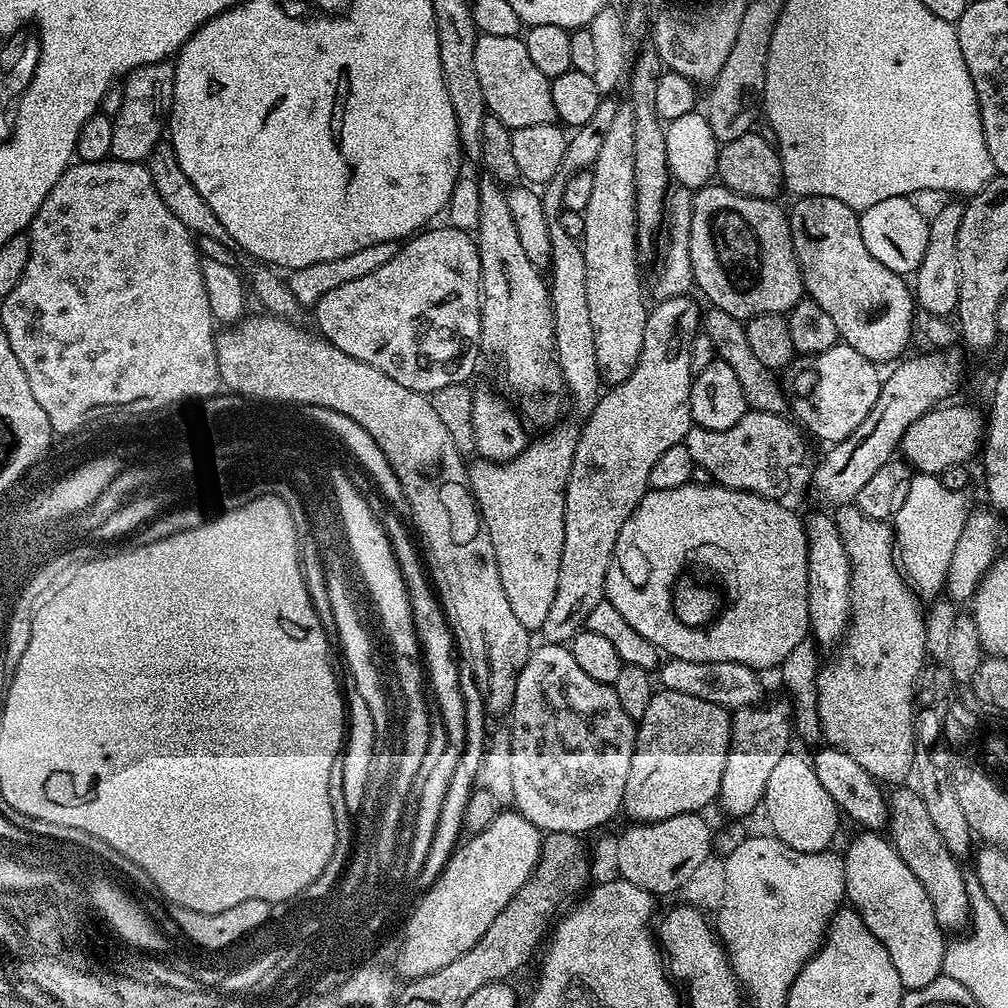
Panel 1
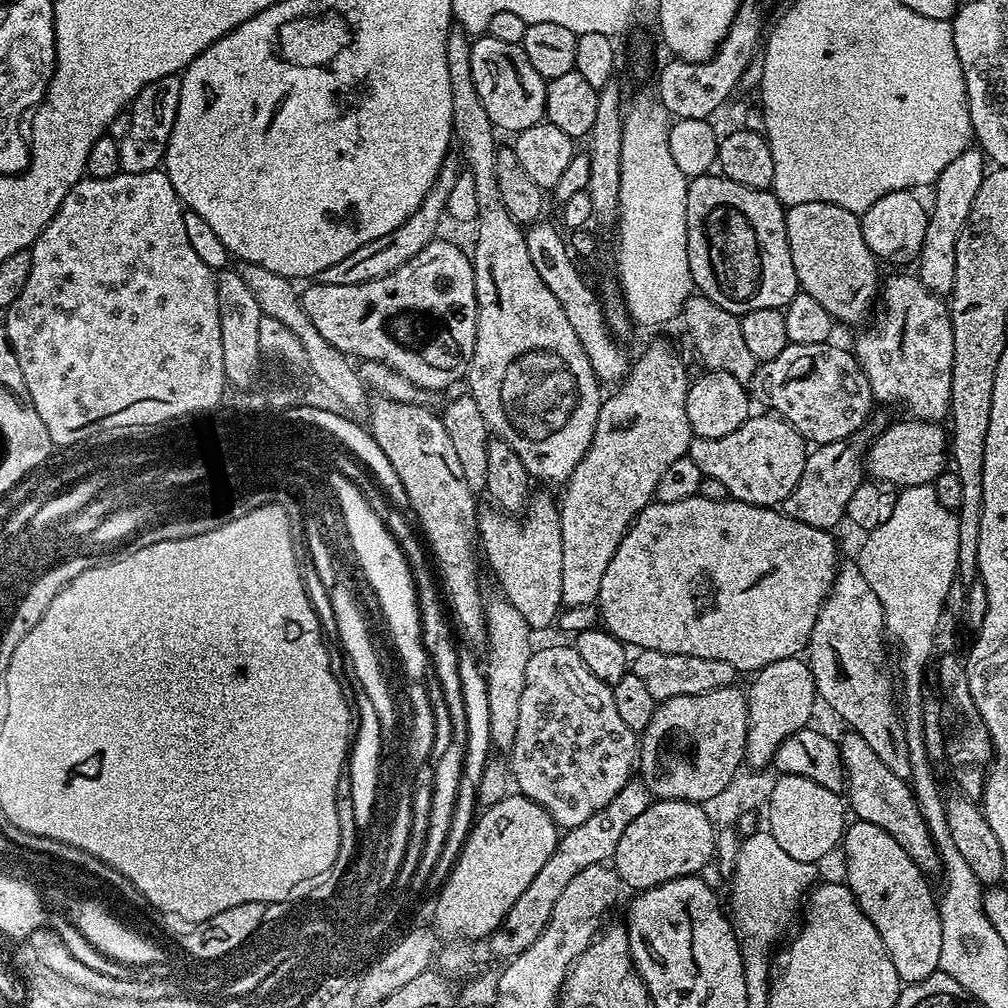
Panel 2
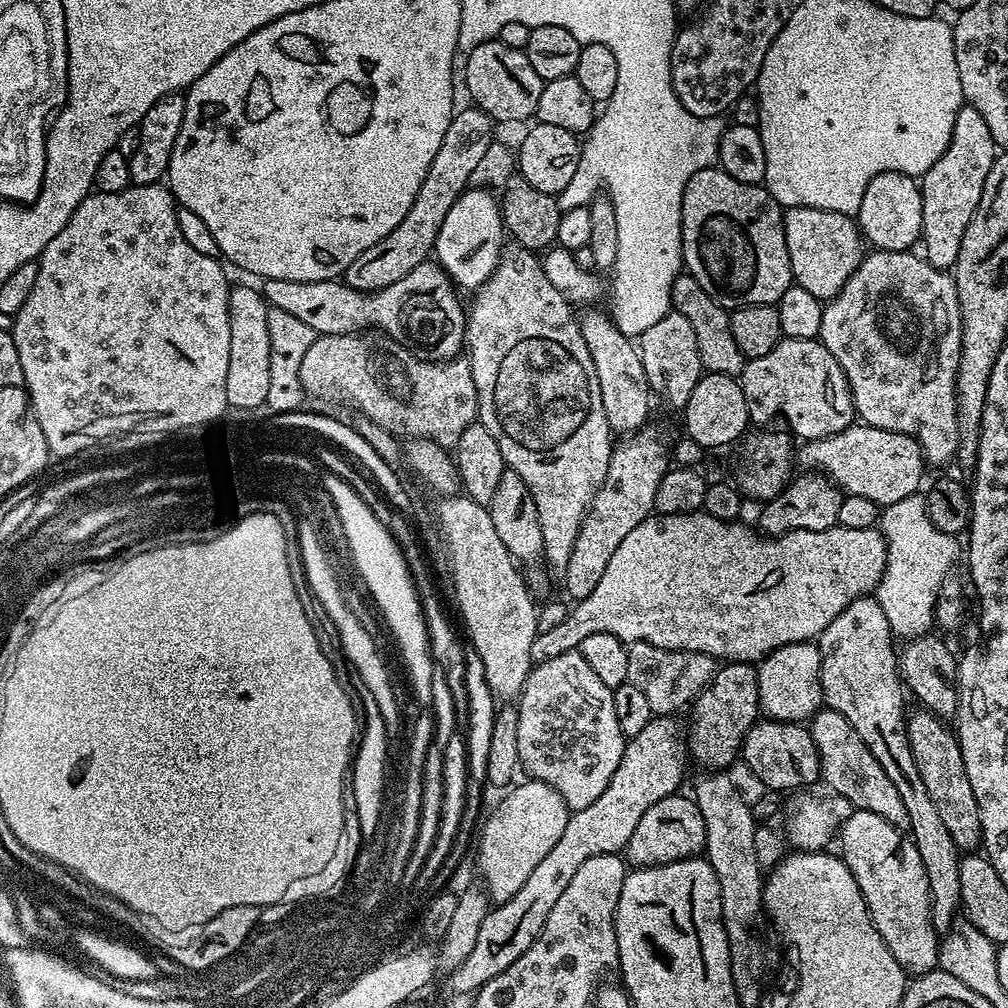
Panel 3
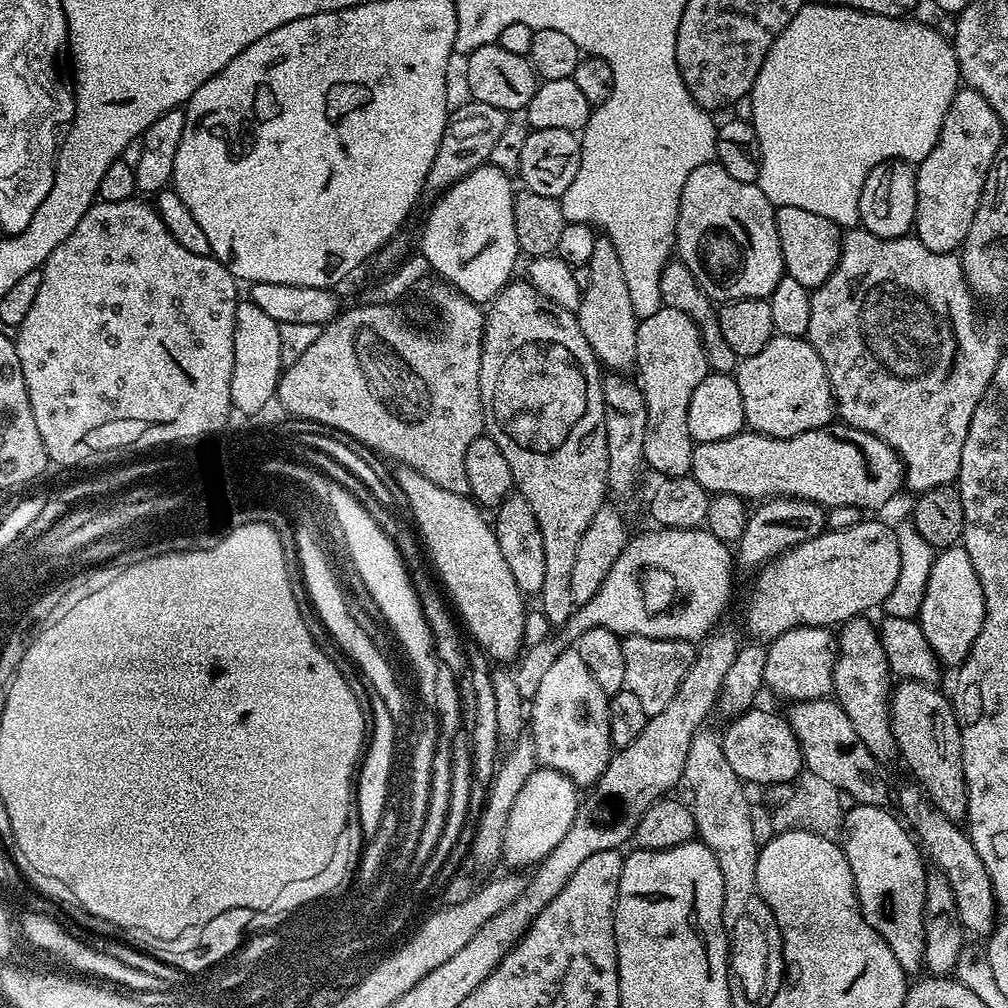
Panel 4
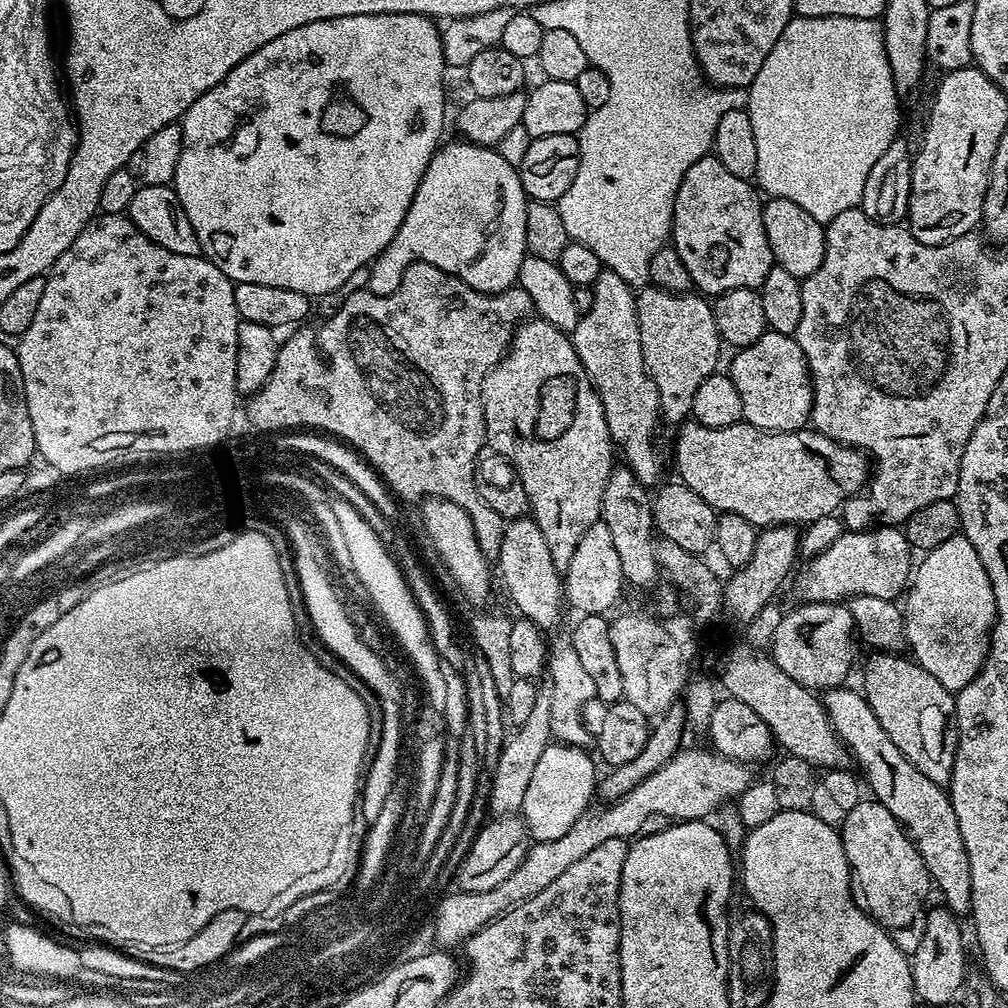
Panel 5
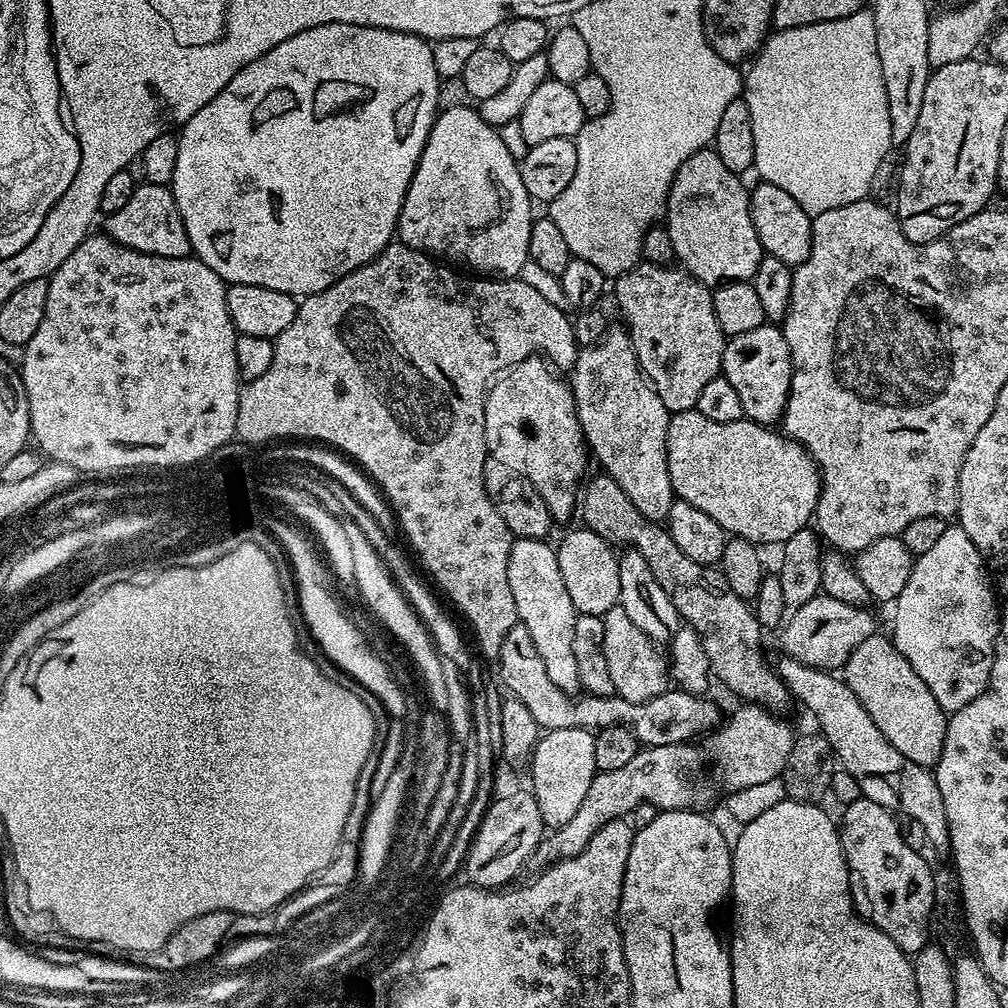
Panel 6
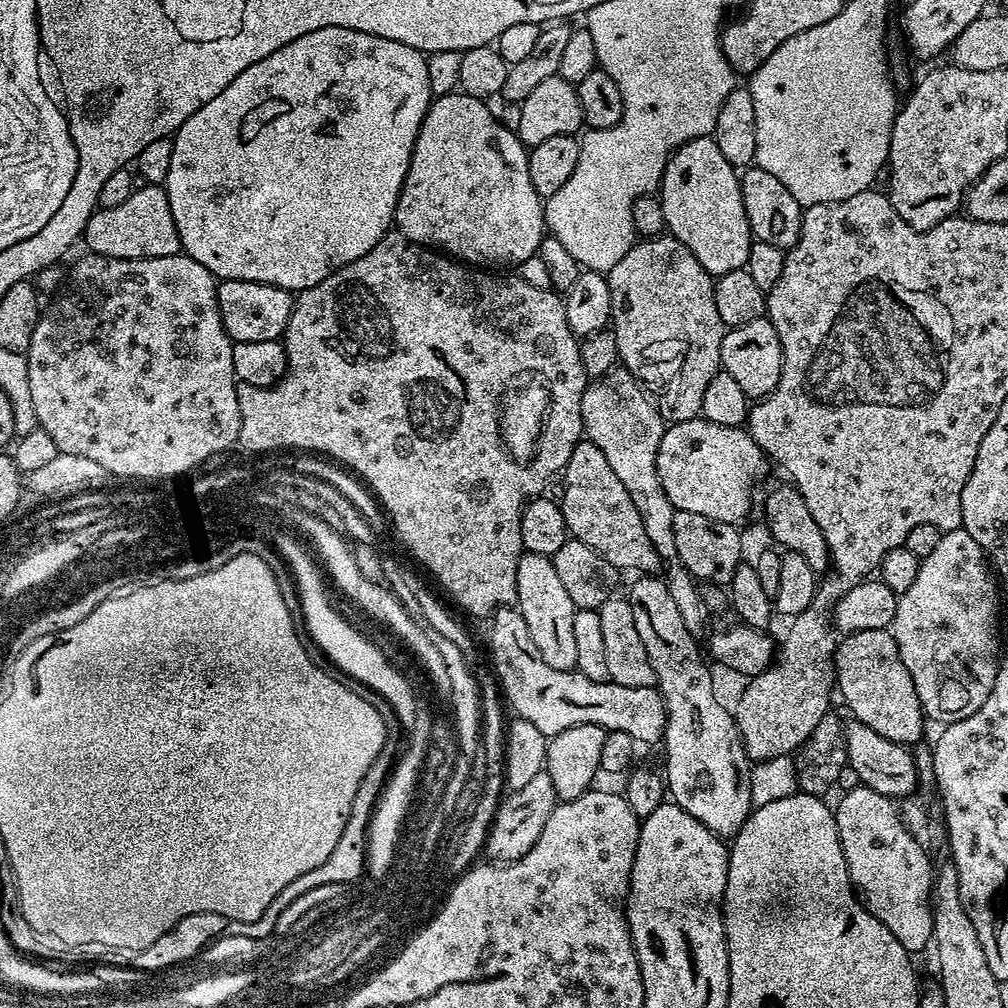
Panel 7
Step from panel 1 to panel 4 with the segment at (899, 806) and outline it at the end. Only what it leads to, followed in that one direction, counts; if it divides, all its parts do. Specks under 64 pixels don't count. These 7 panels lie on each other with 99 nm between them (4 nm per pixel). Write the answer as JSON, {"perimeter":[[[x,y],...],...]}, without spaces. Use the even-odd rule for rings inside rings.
{"perimeter":[[[835,699],[801,700],[789,708],[792,709],[786,712],[786,719],[798,738],[807,771],[830,782],[838,791],[846,791],[857,804],[882,808],[889,803],[888,784],[880,773],[880,761],[874,758],[874,754],[870,754],[870,750],[866,750],[866,742],[858,738],[858,730],[850,726],[846,710],[842,710],[842,706]]]}

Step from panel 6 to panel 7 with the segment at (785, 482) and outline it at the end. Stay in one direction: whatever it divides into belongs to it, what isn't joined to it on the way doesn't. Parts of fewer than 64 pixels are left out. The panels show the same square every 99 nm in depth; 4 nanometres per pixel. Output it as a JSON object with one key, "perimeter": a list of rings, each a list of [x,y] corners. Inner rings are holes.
{"perimeter":[[[697,418],[665,427],[656,465],[658,478],[662,478],[662,490],[666,490],[666,498],[670,498],[677,512],[702,514],[702,518],[714,518],[714,522],[740,526],[752,512],[752,491],[767,474],[770,461],[743,427],[718,426],[718,422]]]}

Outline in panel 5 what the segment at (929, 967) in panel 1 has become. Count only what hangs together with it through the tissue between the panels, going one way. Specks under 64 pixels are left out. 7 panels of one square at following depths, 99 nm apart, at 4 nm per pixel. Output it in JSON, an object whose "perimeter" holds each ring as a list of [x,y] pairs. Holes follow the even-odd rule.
{"perimeter":[[[875,798],[861,799],[846,812],[839,829],[840,841],[848,859],[848,867],[855,887],[864,895],[862,907],[874,923],[882,926],[886,934],[906,954],[918,950],[922,930],[926,930],[926,905],[930,881],[926,862],[918,854],[912,837]]]}

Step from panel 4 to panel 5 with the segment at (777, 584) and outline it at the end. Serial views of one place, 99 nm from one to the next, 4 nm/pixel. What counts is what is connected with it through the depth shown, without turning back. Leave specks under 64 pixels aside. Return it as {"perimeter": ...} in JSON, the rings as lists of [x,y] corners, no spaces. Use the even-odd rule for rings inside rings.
{"perimeter":[[[896,526],[869,528],[867,532],[845,530],[833,544],[822,550],[822,554],[811,557],[805,564],[808,565],[804,569],[801,567],[794,576],[801,601],[830,604],[862,594],[896,600],[910,583],[914,571],[914,549]]]}

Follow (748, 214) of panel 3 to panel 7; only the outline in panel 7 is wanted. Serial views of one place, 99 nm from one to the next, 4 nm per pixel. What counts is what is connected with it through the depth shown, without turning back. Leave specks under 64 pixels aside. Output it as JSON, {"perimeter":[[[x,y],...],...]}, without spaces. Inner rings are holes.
{"perimeter":[[[712,136],[694,138],[672,153],[660,179],[658,199],[665,229],[702,262],[711,276],[730,274],[730,270],[747,265],[754,237],[742,202],[740,176],[726,162]]]}

